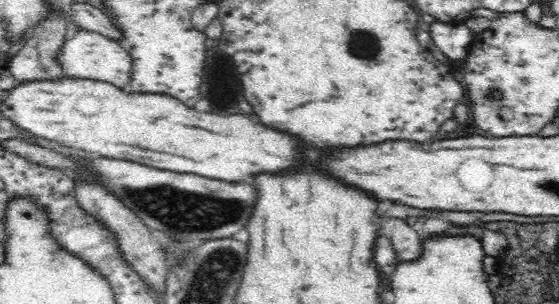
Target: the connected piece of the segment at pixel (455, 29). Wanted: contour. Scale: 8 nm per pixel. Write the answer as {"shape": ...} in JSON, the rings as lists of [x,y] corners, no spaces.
{"shape":[[[436,20],[427,25],[427,31],[433,43],[451,60],[465,58],[467,45],[473,36],[463,23],[447,24]]]}

